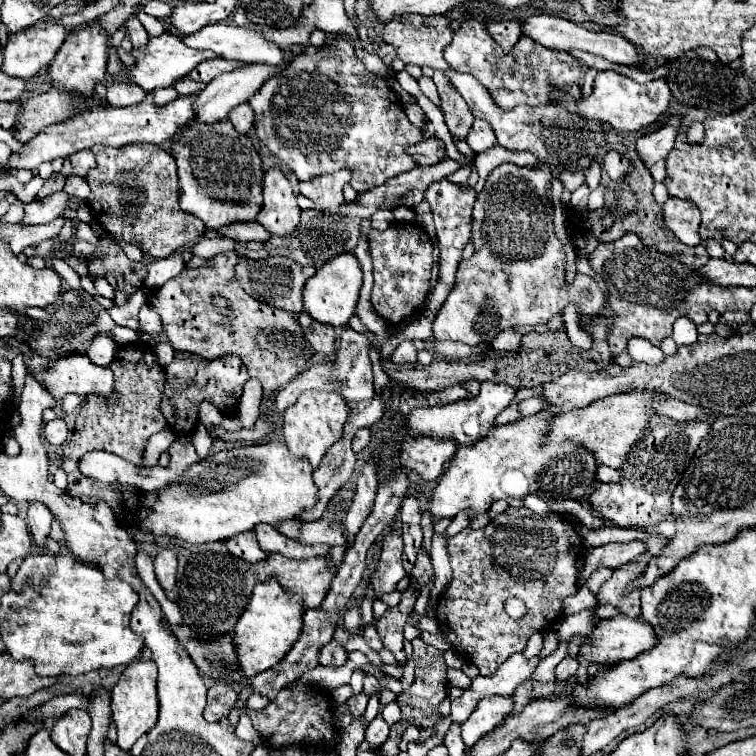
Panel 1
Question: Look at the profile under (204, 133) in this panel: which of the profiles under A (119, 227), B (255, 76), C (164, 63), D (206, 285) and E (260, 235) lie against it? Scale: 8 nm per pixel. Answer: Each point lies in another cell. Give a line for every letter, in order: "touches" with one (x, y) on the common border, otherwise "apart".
A: touches (179, 193)
B: touches (210, 124)
C: apart
D: apart
E: touches (237, 223)

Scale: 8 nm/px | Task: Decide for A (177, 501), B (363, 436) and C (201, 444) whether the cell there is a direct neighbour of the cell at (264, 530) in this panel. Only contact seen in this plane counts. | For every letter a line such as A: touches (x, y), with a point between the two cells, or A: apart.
A: touches (265, 522)
B: apart
C: apart

